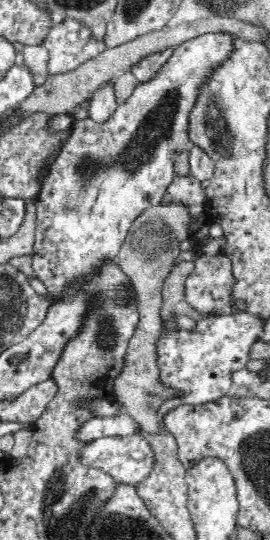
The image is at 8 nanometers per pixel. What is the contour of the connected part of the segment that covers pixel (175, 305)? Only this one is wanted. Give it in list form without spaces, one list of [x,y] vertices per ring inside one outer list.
[[[185,260],[175,262],[165,279],[161,292],[163,303],[160,309],[163,328],[178,328],[174,314],[183,314],[194,320],[202,320],[206,317],[204,314],[199,314],[186,302],[184,284],[186,284],[186,276],[190,276],[192,268],[194,268],[194,264],[185,262]]]

